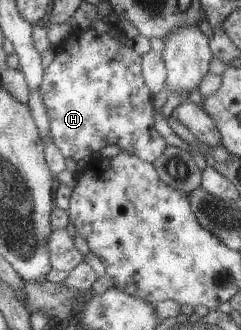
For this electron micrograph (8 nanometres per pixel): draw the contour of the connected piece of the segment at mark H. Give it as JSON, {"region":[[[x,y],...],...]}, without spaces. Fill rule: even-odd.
{"region":[[[92,27],[75,30],[54,47],[55,56],[46,68],[40,95],[49,118],[50,140],[66,159],[87,159],[107,145],[115,145],[126,154],[153,163],[165,151],[166,143],[154,128],[155,110],[151,105],[152,95],[142,78],[141,58],[133,48],[119,44],[110,34],[97,34]]]}

